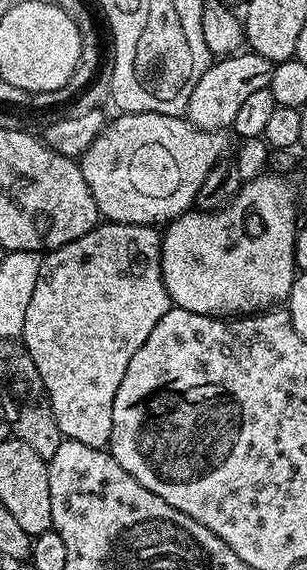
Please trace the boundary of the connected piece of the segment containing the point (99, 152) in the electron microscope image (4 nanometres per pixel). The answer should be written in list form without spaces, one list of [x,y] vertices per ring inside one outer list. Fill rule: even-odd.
[[[118,113],[102,126],[100,135],[84,151],[80,164],[88,191],[96,199],[99,214],[107,222],[132,223],[133,225],[157,226],[158,221],[175,221],[182,213],[191,212],[197,202],[200,183],[208,176],[208,171],[227,156],[230,141],[227,134],[212,129],[198,129],[185,116],[160,115],[159,113]]]

